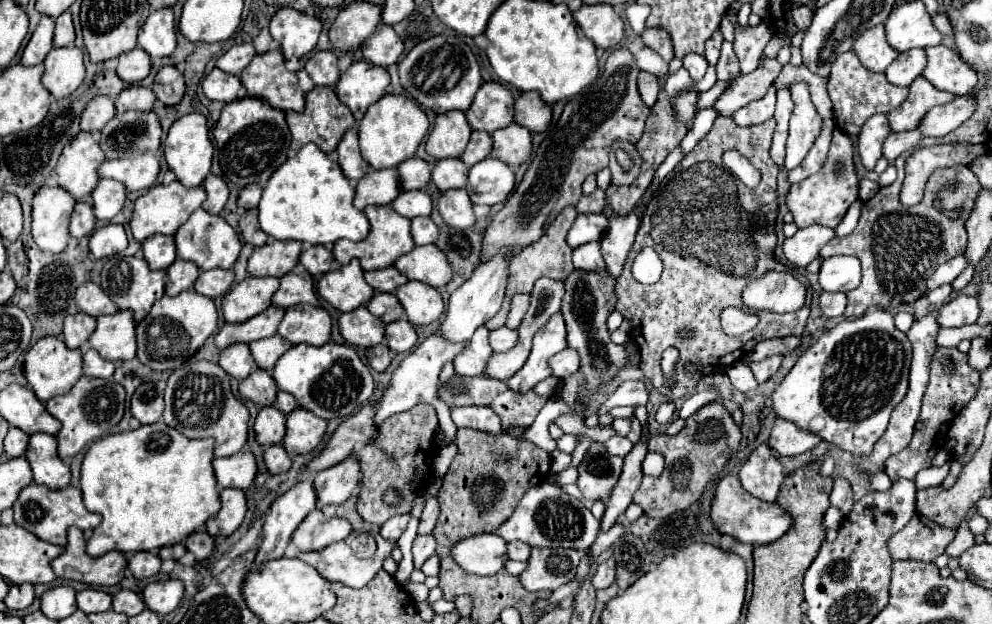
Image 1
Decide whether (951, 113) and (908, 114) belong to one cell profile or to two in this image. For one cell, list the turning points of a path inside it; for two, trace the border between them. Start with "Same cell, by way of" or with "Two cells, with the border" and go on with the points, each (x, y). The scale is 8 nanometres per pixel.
Two cells, with the border (919, 128), (919, 125), (923, 122), (923, 117), (933, 107), (951, 103), (951, 101), (956, 99), (956, 96)

